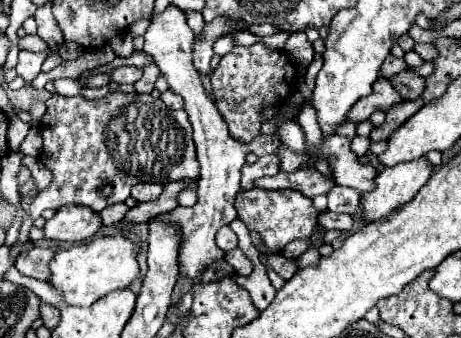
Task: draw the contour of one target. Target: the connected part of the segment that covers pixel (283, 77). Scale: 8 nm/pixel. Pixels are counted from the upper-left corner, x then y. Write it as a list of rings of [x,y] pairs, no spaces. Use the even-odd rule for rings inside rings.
[[[262,44],[250,48],[236,46],[232,54],[222,56],[220,66],[212,72],[216,106],[226,120],[230,134],[240,142],[250,142],[260,132],[260,110],[268,104],[282,102],[296,86],[296,68],[284,50],[272,50]]]

